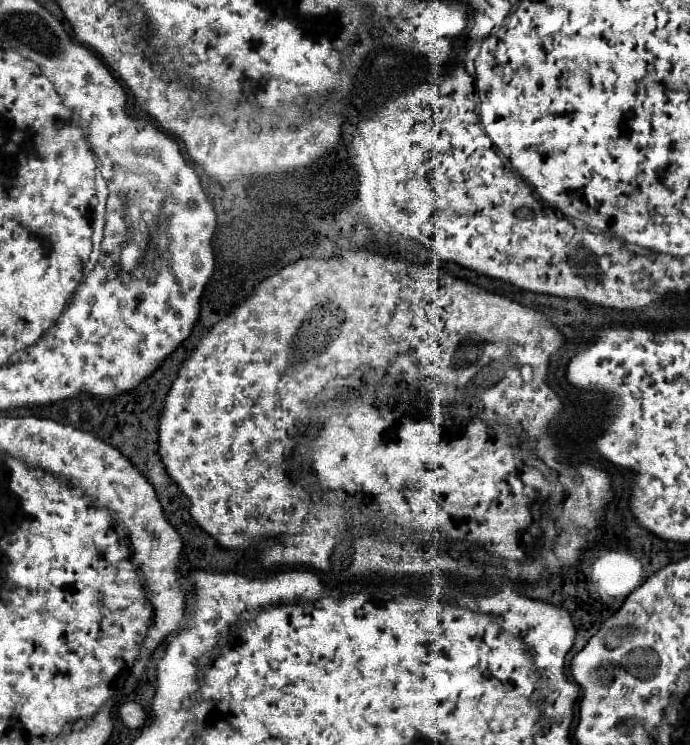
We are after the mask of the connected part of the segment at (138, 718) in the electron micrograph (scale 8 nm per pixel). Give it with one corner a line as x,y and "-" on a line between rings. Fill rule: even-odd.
134,701
122,703
118,707
118,717
128,729
140,729
140,725
146,721
146,713
144,713
142,705
134,703

